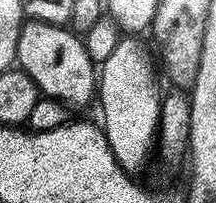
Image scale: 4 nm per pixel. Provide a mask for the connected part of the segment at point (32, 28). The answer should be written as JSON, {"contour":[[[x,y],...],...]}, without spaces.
{"contour":[[[29,19],[21,24],[17,42],[16,66],[35,81],[46,100],[64,104],[69,109],[94,102],[98,90],[98,68],[87,53],[85,40],[68,26]]]}

